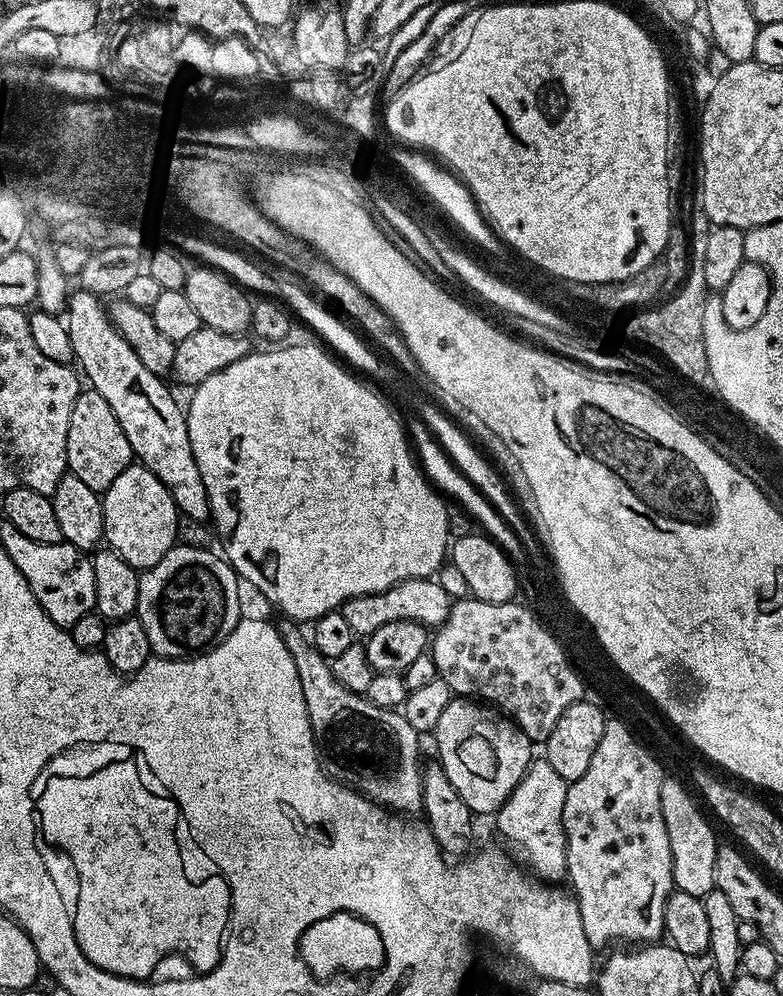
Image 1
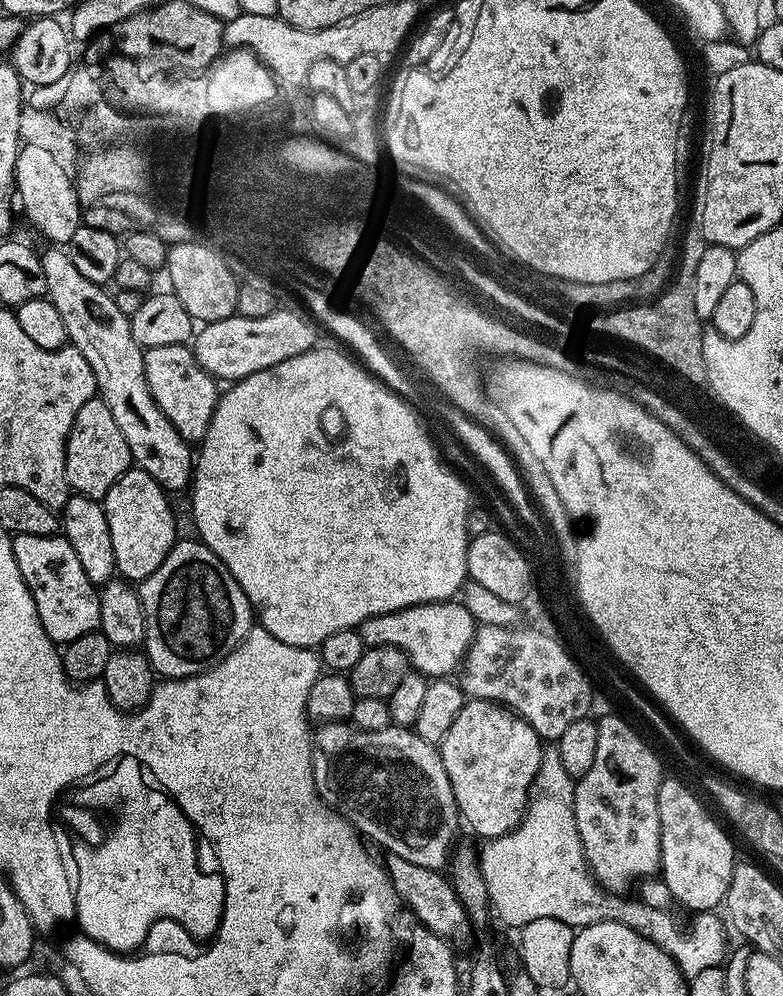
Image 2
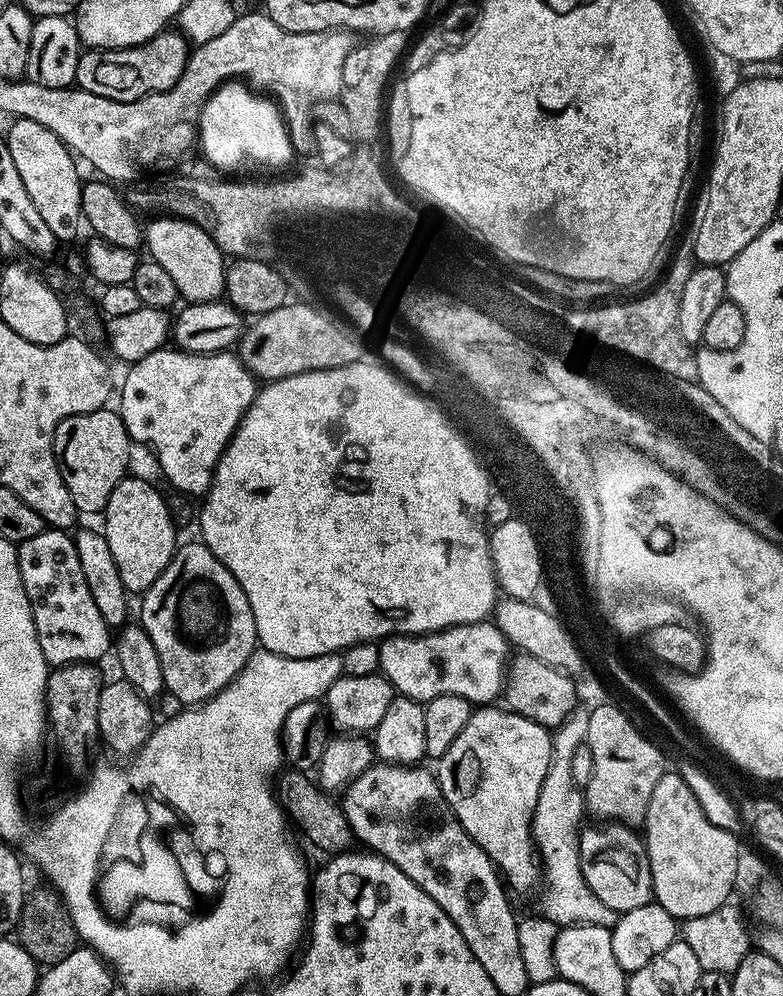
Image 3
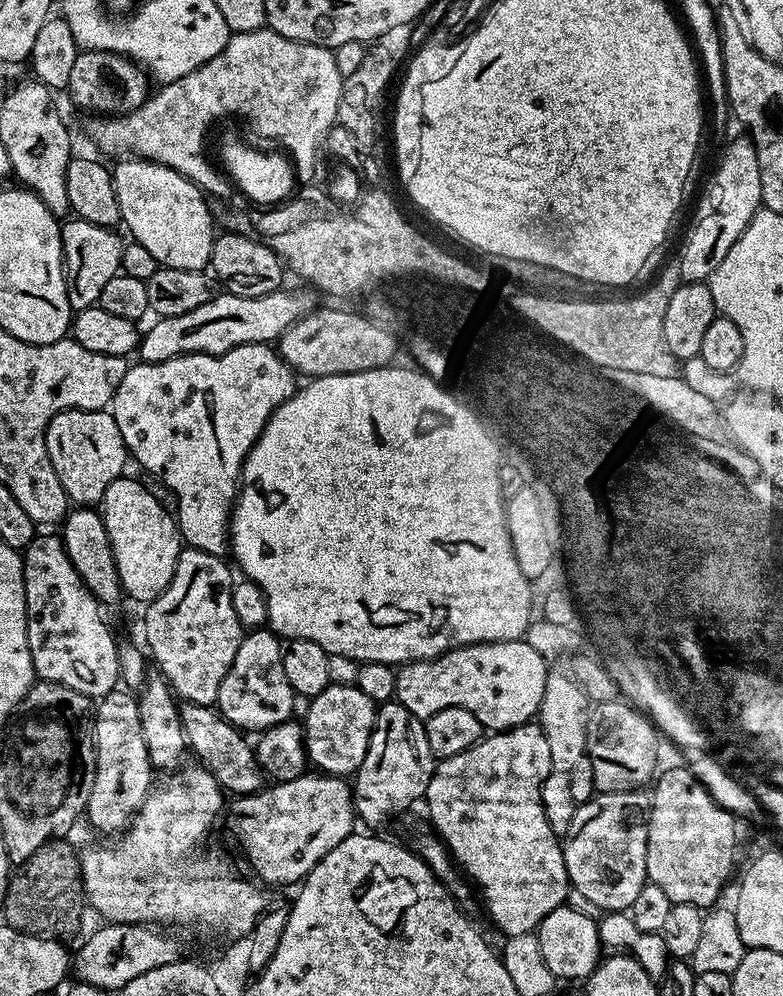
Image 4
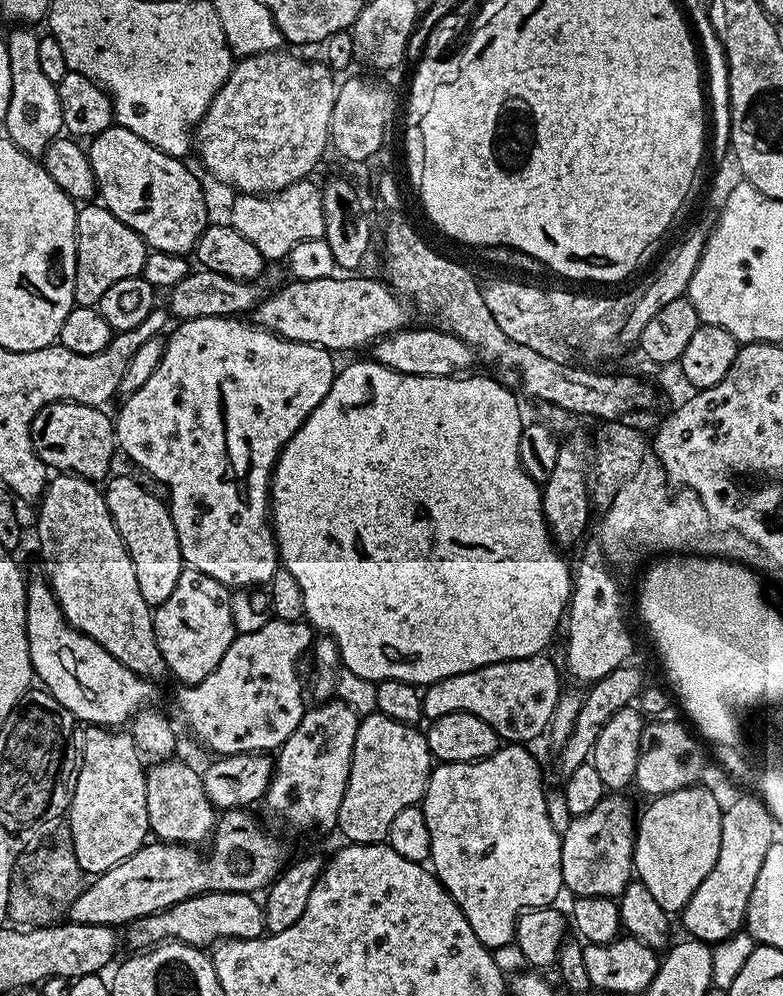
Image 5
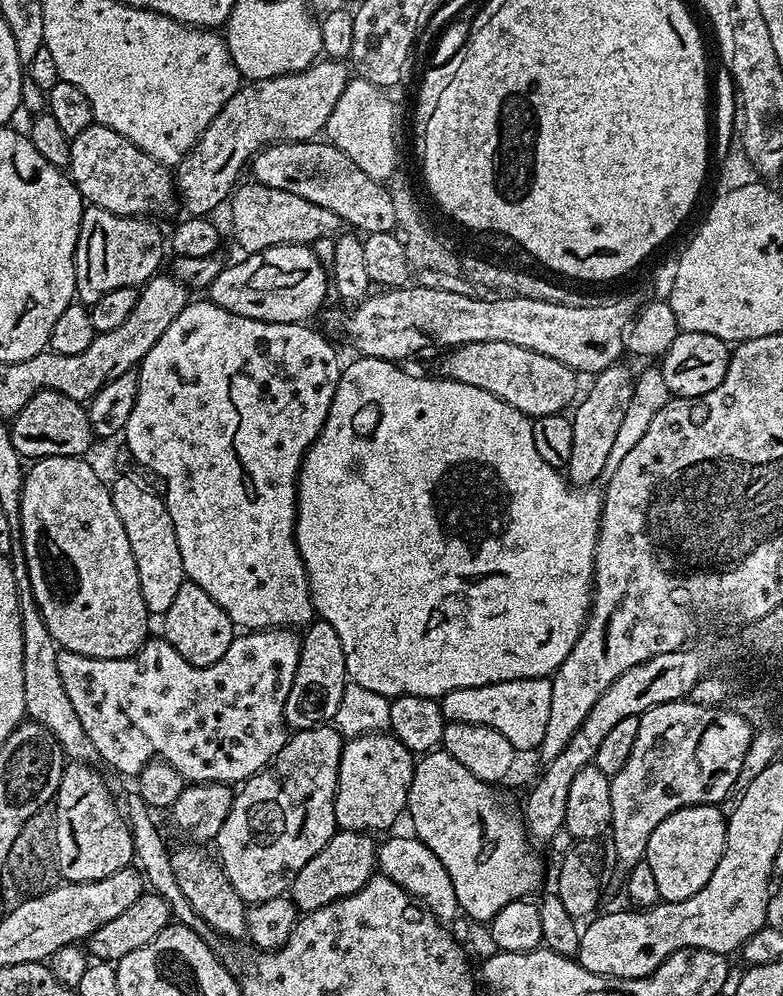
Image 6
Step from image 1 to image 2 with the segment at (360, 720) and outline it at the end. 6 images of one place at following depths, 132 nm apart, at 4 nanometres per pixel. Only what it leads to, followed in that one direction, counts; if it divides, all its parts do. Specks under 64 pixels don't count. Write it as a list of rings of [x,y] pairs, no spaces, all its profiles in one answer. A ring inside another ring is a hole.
[[[351,722],[321,724],[311,733],[310,739],[316,793],[361,837],[367,838],[373,845],[381,844],[385,853],[393,852],[398,854],[398,858],[406,858],[406,862],[414,862],[414,866],[440,870],[449,863],[457,843],[456,827],[461,827],[462,817],[456,808],[452,783],[437,745],[418,738],[415,730],[408,726],[389,726],[367,732]]]

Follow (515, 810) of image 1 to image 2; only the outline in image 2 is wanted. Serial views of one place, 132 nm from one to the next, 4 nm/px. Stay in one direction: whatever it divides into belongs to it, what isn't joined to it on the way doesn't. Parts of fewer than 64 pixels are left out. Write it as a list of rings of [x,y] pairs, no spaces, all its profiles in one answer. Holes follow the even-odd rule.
[[[554,746],[545,747],[540,753],[538,774],[534,774],[534,782],[528,791],[528,802],[520,825],[505,836],[496,836],[493,840],[487,841],[483,845],[485,848],[481,847],[478,852],[481,876],[485,880],[486,893],[489,895],[495,919],[500,919],[504,924],[521,926],[536,918],[554,918],[575,930],[603,920],[613,920],[622,922],[622,926],[630,926],[639,936],[645,936],[650,943],[657,944],[676,962],[685,977],[690,978],[702,970],[721,967],[729,957],[730,928],[719,911],[695,913],[691,917],[693,920],[684,929],[680,929],[671,911],[654,910],[654,906],[646,906],[635,899],[624,900],[628,898],[606,892],[597,884],[584,857],[582,838],[578,838],[578,822],[574,822],[575,793],[576,780],[566,771],[562,754],[558,754]]]

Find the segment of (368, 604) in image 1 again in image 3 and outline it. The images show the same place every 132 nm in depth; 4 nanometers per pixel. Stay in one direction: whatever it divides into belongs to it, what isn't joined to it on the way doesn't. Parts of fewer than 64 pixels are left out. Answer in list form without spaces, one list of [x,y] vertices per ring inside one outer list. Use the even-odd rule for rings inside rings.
[[[491,619],[479,620],[473,624],[459,624],[443,628],[437,632],[427,632],[421,636],[386,636],[379,641],[380,672],[392,683],[399,695],[427,702],[442,694],[458,694],[474,706],[484,706],[495,696],[501,695],[506,679],[506,669],[510,663],[510,645],[502,630]]]

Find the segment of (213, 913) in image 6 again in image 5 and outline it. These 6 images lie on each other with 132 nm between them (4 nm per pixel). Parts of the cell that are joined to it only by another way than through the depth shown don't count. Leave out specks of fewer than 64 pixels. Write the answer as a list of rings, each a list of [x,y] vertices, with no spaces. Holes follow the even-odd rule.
[[[180,758],[161,760],[146,772],[146,818],[151,835],[165,844],[200,846],[211,837],[218,819],[217,809],[204,793],[204,778]]]

